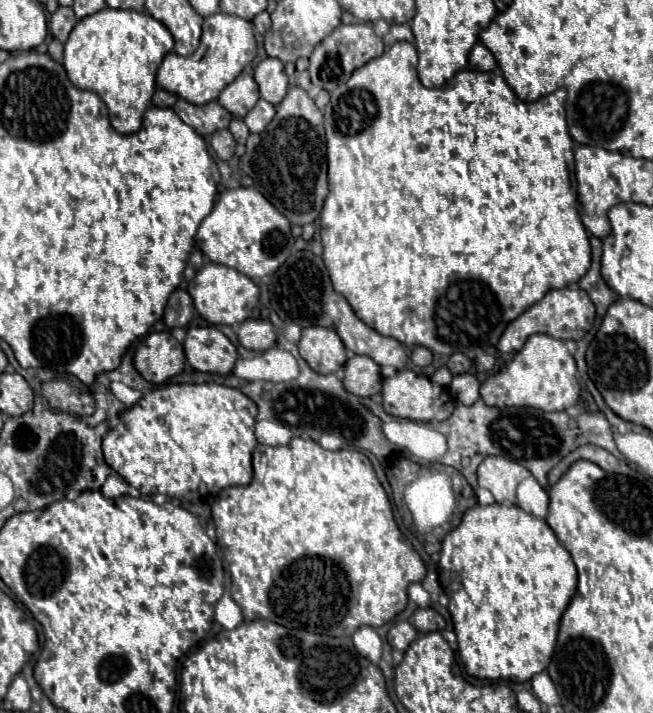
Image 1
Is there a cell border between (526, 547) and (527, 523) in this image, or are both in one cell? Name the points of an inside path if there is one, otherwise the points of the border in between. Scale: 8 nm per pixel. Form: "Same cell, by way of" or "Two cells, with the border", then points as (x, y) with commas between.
Same cell, by way of (530, 535)

